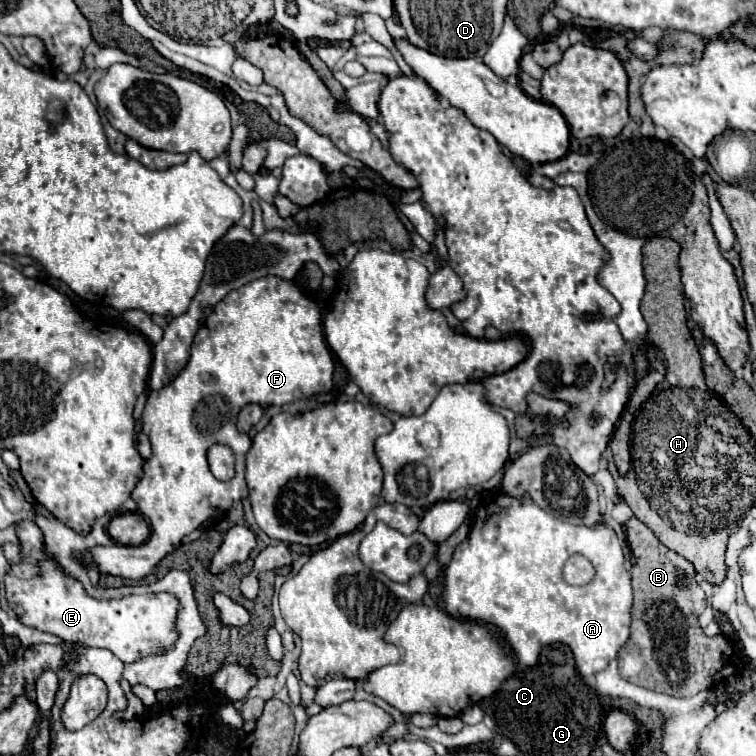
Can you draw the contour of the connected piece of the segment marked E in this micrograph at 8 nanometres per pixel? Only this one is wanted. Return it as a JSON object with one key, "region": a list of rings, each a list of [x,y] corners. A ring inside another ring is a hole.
{"region":[[[20,520],[16,524],[16,534],[20,540],[22,560],[10,564],[10,570],[4,576],[4,586],[6,600],[24,626],[56,634],[66,642],[108,648],[124,664],[142,660],[146,656],[164,654],[176,644],[176,616],[180,610],[176,596],[160,592],[124,596],[114,600],[92,598],[86,594],[82,582],[64,574],[62,566],[54,560],[54,556],[46,552],[44,534],[34,520]]]}

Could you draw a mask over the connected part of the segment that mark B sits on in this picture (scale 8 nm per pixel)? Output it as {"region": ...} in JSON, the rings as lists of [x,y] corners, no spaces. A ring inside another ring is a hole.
{"region":[[[632,516],[624,528],[634,556],[630,570],[634,590],[632,626],[626,650],[638,650],[644,660],[640,680],[636,682],[654,692],[684,698],[710,688],[716,680],[732,676],[736,672],[734,662],[738,662],[734,648],[722,636],[706,636],[698,624],[700,612],[706,610],[706,596],[696,584],[692,562],[668,550],[638,518]]]}

